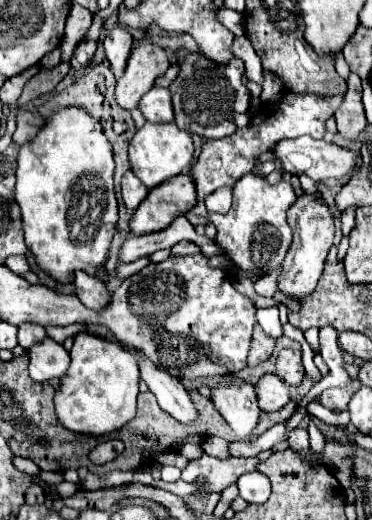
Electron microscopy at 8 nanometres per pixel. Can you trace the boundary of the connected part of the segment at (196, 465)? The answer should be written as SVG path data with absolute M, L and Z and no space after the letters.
M202 455L202 459L189 461L187 467L181 472L181 479L192 482L197 477L206 481L204 489L196 491L196 497L204 497L210 493L222 493L228 485L236 483L242 473L254 471L260 461L256 457L230 457L230 459L216 459L210 455Z

